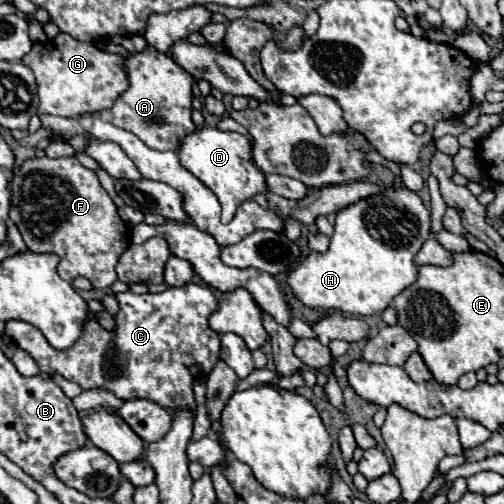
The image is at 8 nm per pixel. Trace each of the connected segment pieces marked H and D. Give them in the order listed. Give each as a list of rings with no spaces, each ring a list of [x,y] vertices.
[[[390,188],[340,210],[328,252],[304,256],[286,274],[286,284],[308,308],[340,310],[354,316],[380,314],[416,280],[418,270],[412,258],[428,236],[430,214],[418,194]]]
[[[200,128],[184,136],[182,146],[176,150],[180,164],[194,174],[206,188],[210,188],[220,206],[220,220],[226,224],[234,218],[234,212],[240,202],[254,198],[256,194],[268,190],[264,182],[264,174],[252,164],[252,140],[244,138],[238,132],[220,132],[216,128]]]

